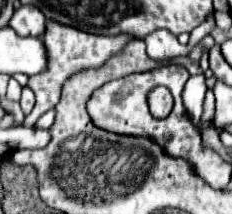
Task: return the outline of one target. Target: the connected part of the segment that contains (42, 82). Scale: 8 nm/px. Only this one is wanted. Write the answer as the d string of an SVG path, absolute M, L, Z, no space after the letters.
M46 23L46 33L42 37L42 41L46 43L46 49L48 49L48 71L46 75L34 75L30 77L28 81L28 87L34 91L36 95L36 105L32 109L32 113L28 113L24 117L24 127L34 127L38 117L42 113L46 113L48 109L56 107L58 101L60 101L60 93L62 93L62 85L66 83L68 79L86 71L86 69L98 69L102 67L108 59L112 59L114 55L118 55L120 51L124 51L124 47L136 39L134 35L90 35L90 33L84 33L84 31L78 31L78 29L72 29L72 27L62 27L60 23Z

